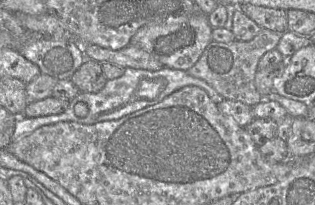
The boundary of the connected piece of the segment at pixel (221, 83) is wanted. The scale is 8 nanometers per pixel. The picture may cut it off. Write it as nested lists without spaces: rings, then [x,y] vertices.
[[[262,28],[250,41],[216,42],[212,40],[198,61],[187,72],[206,81],[227,100],[240,101],[254,107],[263,100],[254,83],[261,57],[277,47],[282,33]]]

